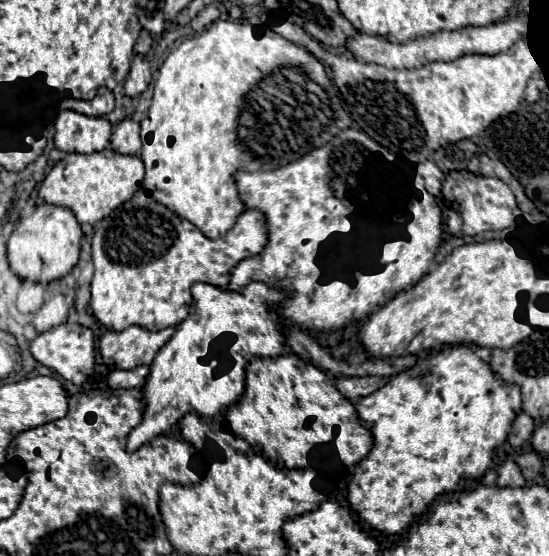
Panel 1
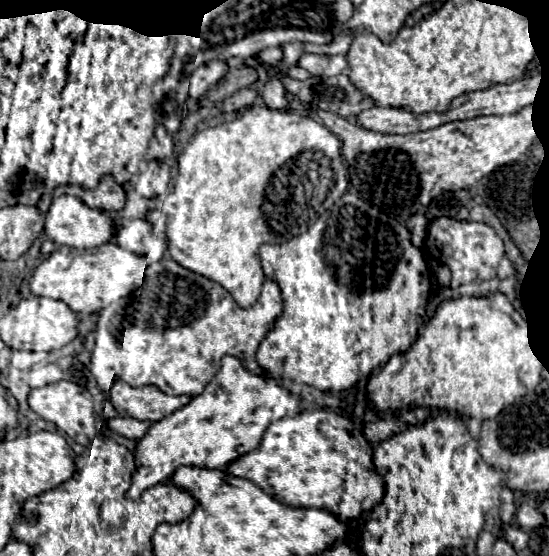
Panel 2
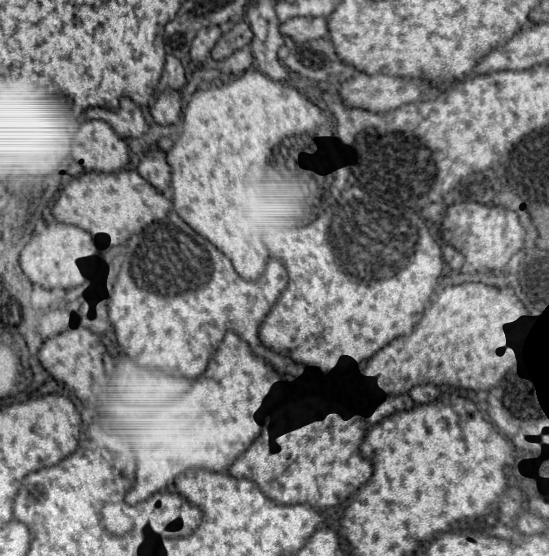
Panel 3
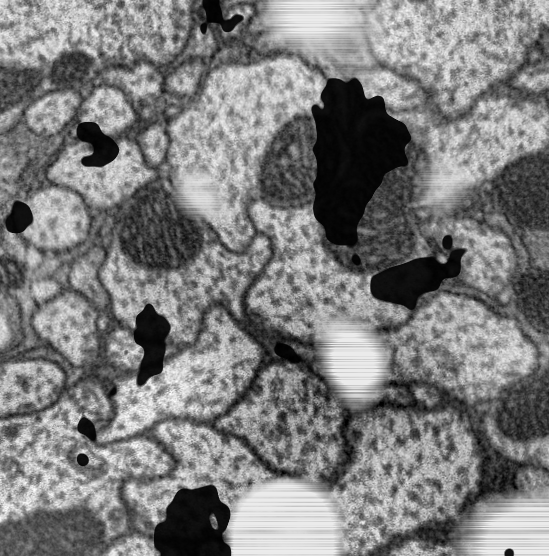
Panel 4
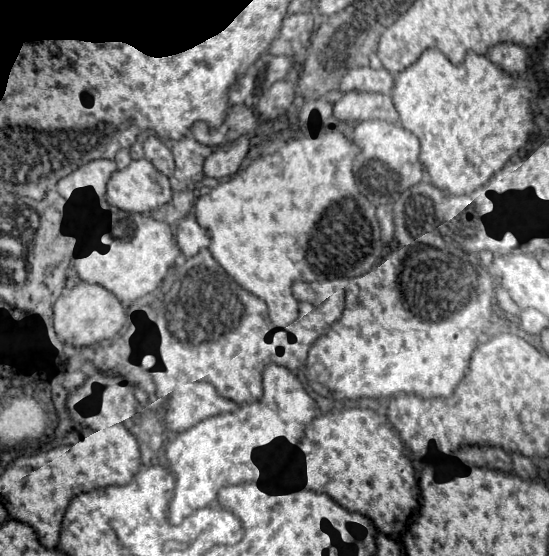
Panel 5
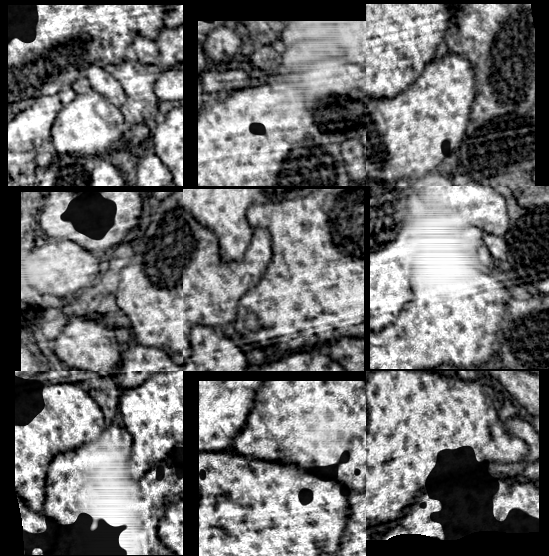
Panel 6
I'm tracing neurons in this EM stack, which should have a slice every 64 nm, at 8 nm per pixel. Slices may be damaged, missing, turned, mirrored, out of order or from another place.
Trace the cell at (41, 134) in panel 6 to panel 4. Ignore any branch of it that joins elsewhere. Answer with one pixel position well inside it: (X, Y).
(48, 115)

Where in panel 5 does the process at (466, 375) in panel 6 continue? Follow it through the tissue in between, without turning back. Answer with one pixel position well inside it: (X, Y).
(523, 467)

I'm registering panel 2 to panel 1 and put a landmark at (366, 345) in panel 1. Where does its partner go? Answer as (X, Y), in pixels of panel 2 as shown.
(382, 391)

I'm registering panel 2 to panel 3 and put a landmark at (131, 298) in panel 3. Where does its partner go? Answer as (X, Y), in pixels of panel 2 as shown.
(110, 357)

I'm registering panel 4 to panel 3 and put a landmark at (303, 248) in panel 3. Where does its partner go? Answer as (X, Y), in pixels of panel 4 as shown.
(295, 224)

